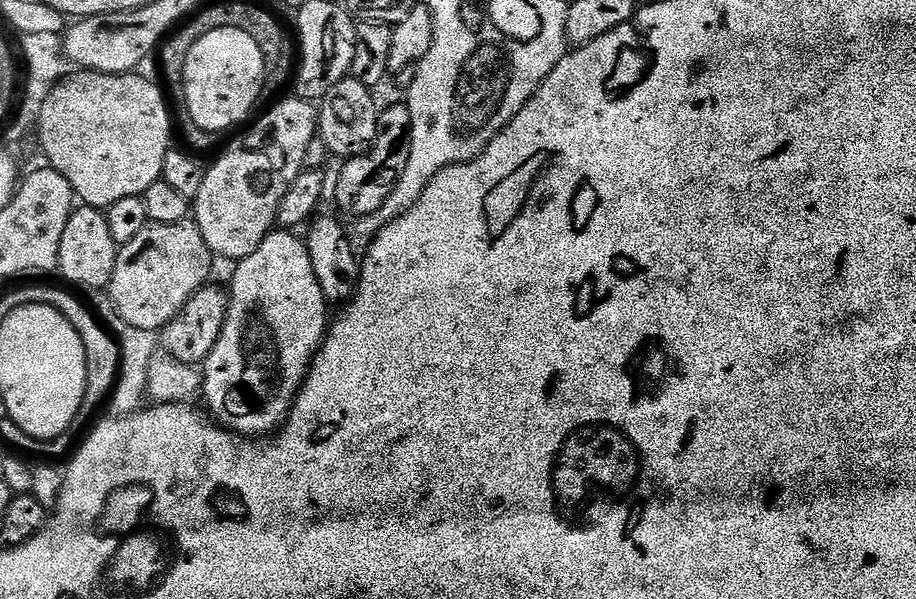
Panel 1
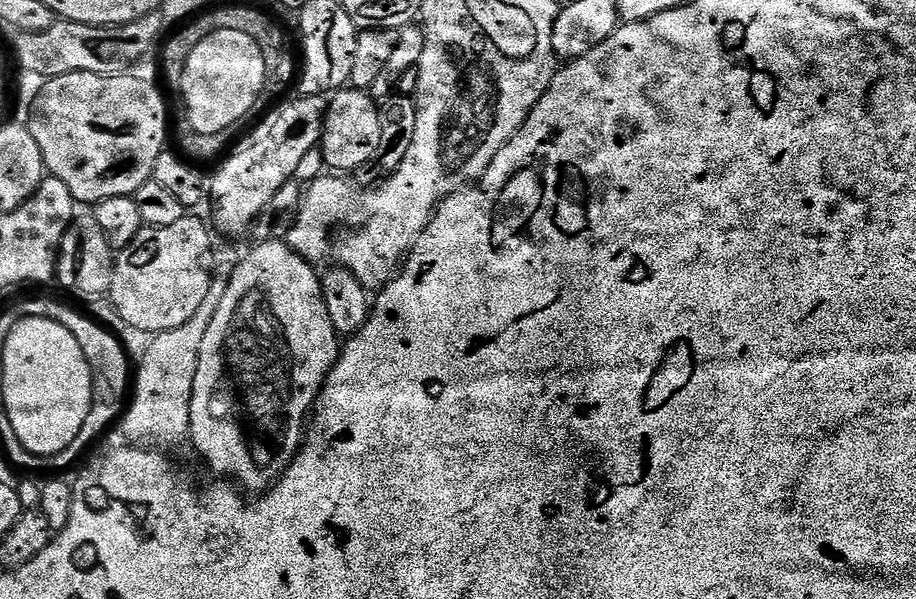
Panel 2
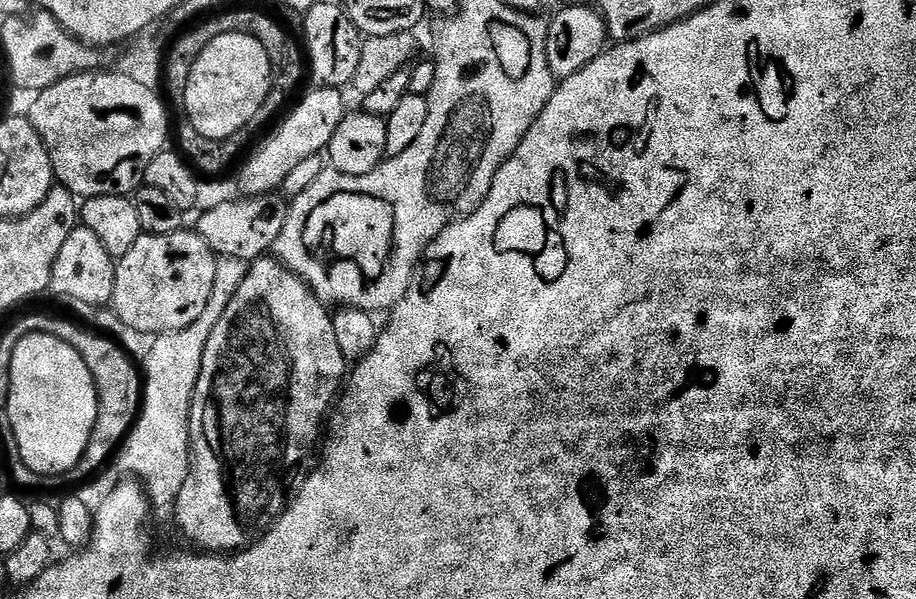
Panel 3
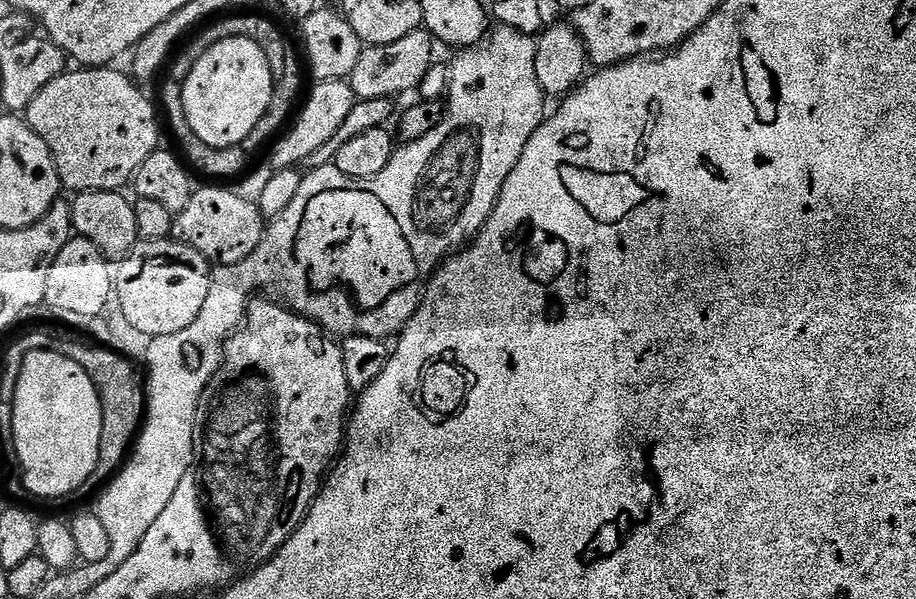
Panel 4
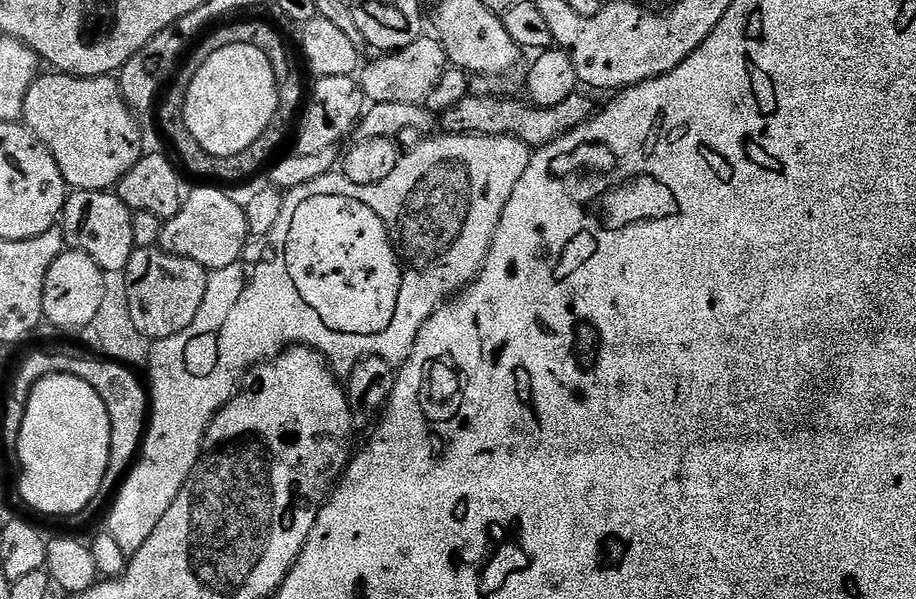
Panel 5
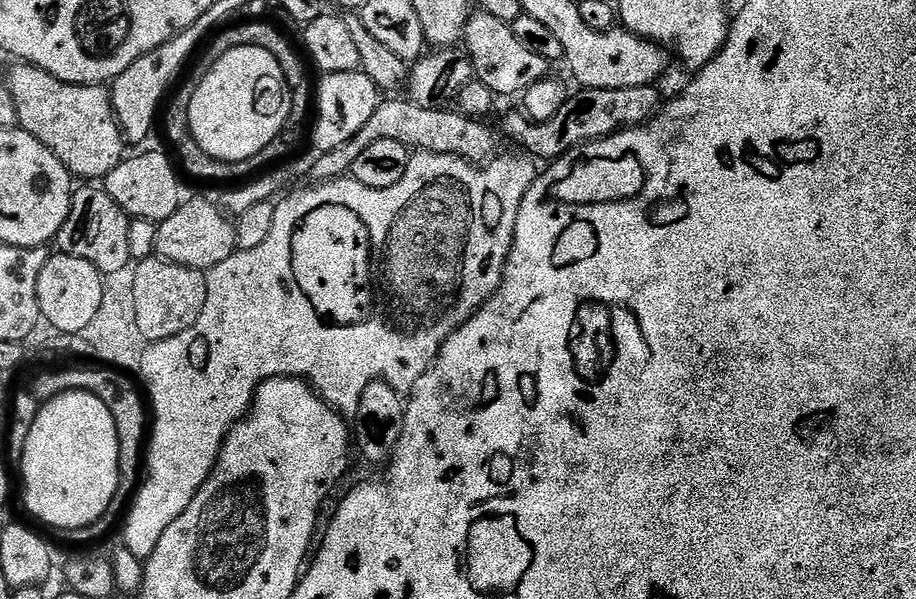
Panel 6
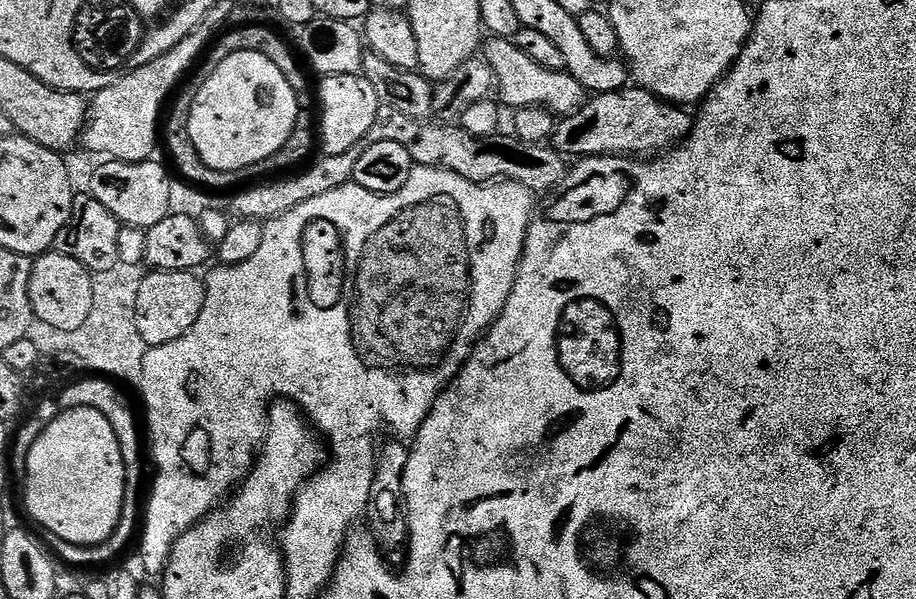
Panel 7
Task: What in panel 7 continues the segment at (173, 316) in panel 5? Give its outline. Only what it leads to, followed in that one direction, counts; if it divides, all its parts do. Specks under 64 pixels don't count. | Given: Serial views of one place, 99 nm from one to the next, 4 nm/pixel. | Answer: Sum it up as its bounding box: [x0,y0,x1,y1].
[138,271,205,348]

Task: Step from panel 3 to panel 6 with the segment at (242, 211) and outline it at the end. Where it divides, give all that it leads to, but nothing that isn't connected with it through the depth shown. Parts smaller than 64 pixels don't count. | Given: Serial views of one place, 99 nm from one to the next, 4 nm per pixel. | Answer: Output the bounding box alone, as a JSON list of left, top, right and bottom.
[156,199,238,268]

